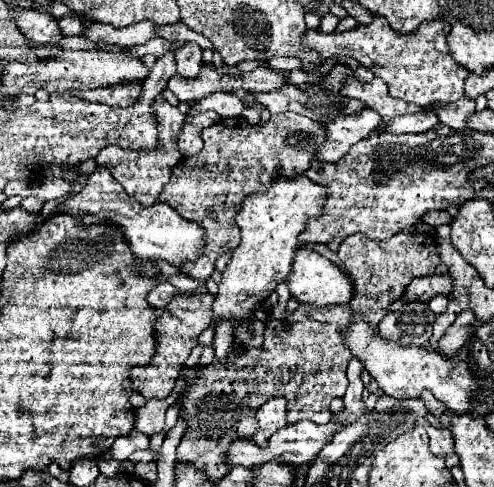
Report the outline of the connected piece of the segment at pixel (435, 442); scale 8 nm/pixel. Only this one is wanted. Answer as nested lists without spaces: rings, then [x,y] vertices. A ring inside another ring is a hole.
[[[423,422],[423,428],[427,430],[429,434],[429,440],[431,440],[431,452],[435,452],[437,456],[445,458],[447,462],[447,468],[451,466],[457,466],[459,464],[459,458],[453,450],[453,436],[451,436],[451,430],[449,428],[433,428],[429,426],[427,422]]]

